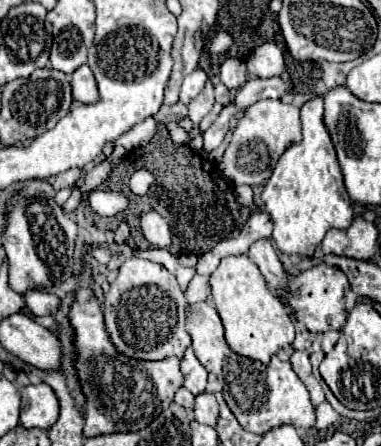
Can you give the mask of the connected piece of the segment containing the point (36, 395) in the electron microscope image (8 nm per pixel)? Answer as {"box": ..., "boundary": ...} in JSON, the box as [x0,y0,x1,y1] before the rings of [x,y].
{"box":[20,383,58,429],"boundary":[[[46,383],[22,387],[20,425],[26,429],[50,429],[58,417],[58,399]]]}

